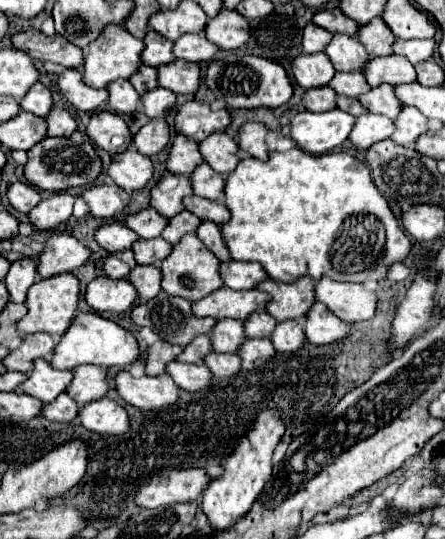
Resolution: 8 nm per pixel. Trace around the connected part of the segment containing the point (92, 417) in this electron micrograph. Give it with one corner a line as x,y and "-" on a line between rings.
101,398
79,410
79,424
99,434
121,434
129,428
129,416
117,402

